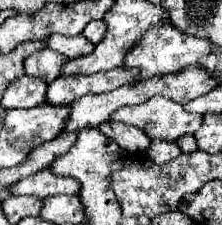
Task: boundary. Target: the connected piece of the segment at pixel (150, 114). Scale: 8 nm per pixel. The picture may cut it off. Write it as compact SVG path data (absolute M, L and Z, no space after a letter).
M154 96L138 106L118 108L110 120L138 126L152 140L166 142L174 142L184 134L194 134L202 124L200 114L190 114L178 102L164 96Z

